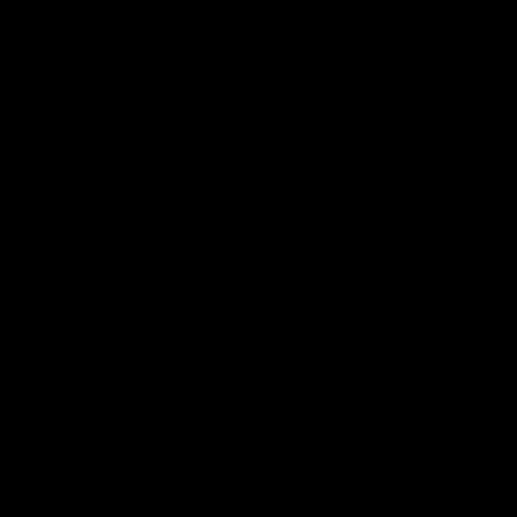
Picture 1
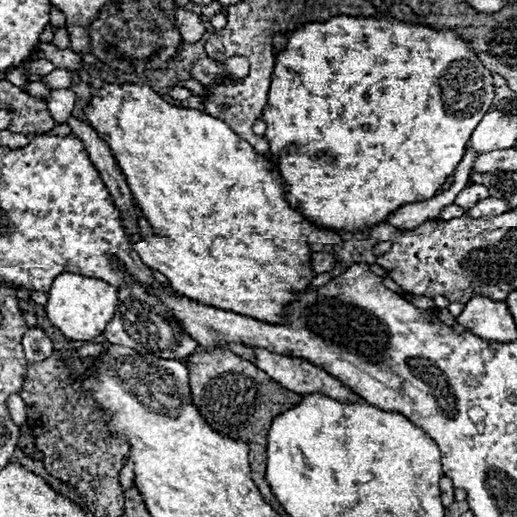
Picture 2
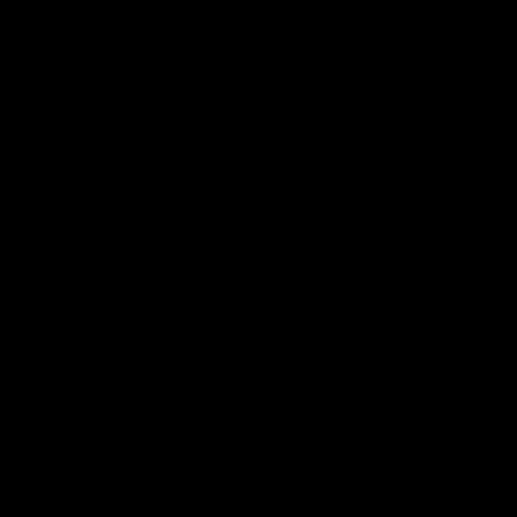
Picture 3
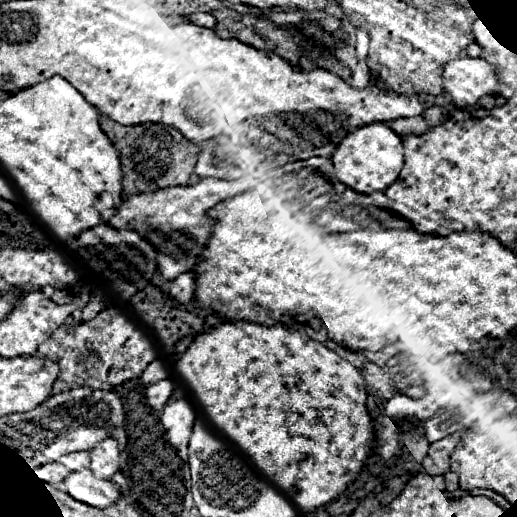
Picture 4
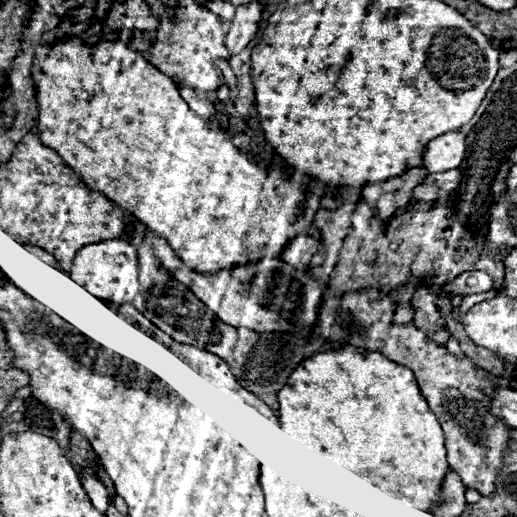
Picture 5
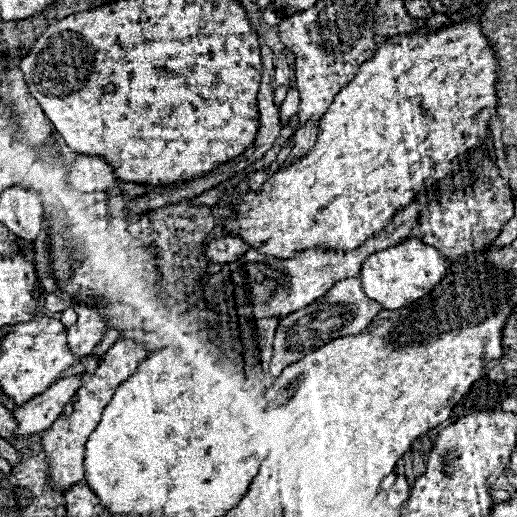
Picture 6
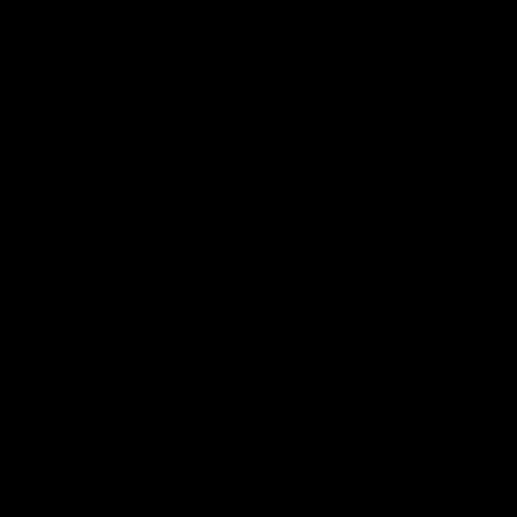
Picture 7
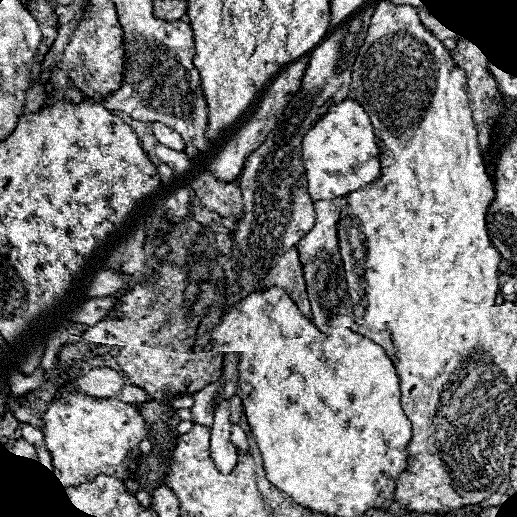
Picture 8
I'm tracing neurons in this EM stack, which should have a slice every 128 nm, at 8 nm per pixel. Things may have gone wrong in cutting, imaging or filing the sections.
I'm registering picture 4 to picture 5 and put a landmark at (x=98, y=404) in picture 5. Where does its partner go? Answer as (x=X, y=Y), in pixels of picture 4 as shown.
(x=297, y=84)

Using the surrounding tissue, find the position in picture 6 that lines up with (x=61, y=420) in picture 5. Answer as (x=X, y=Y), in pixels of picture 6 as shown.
(x=443, y=403)

